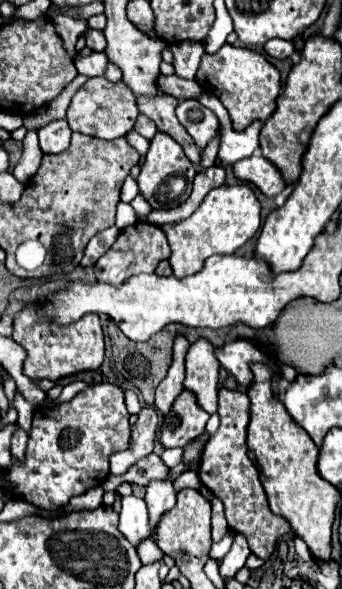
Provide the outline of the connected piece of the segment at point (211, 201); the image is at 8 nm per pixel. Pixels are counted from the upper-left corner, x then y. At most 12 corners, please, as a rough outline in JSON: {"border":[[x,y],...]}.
{"border":[[250,186],[210,190],[162,226],[174,276],[234,254],[260,228]]}

